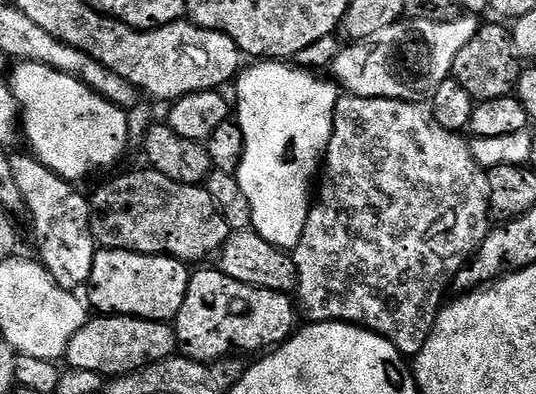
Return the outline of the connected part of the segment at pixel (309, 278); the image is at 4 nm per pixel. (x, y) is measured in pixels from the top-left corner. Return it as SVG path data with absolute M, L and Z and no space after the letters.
M341 96L334 111L334 127L332 138L328 144L328 152L322 162L322 180L318 185L318 200L308 213L306 227L302 231L302 239L294 250L298 281L296 293L298 305L308 316L309 322L344 321L348 325L358 325L371 333L382 335L405 358L415 359L422 351L430 331L436 328L436 317L445 304L444 292L449 292L456 272L471 258L490 232L490 183L488 169L480 166L471 153L469 142L460 133L452 133L438 119L434 119L431 108L427 104L415 101L391 101L390 99L370 99L369 97Z

